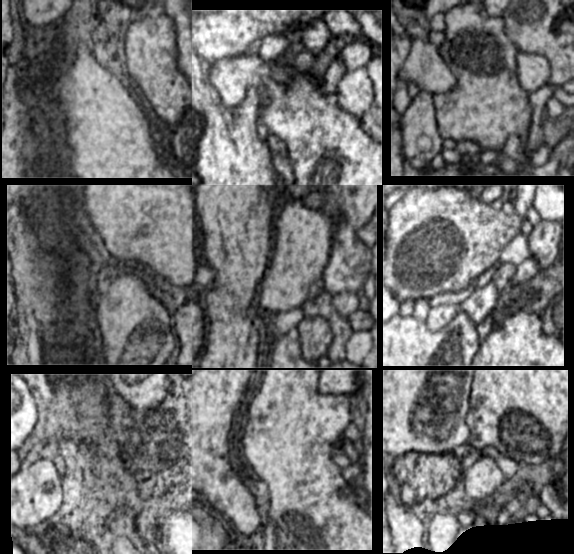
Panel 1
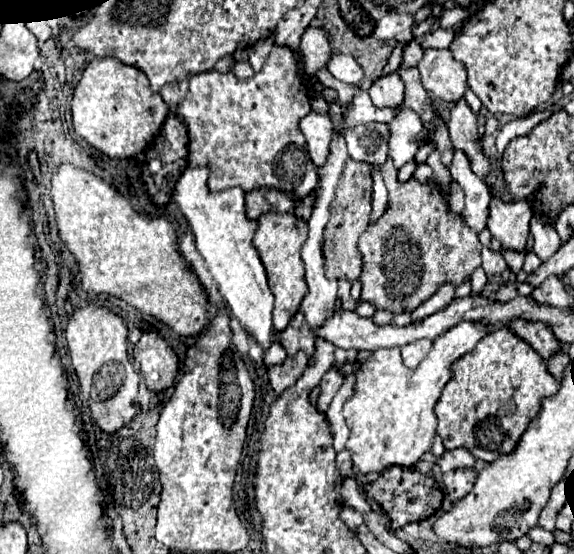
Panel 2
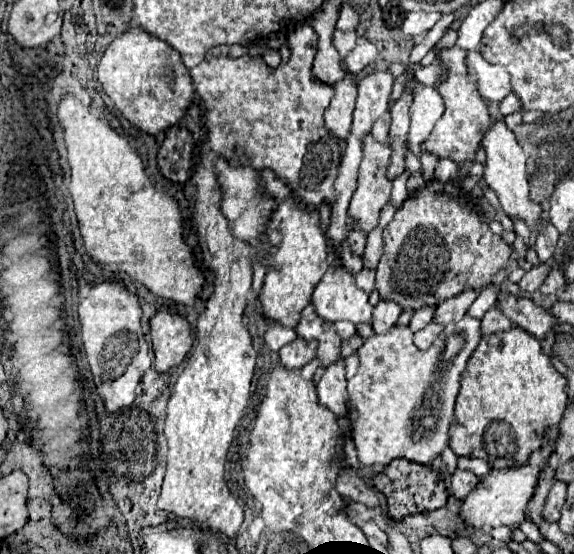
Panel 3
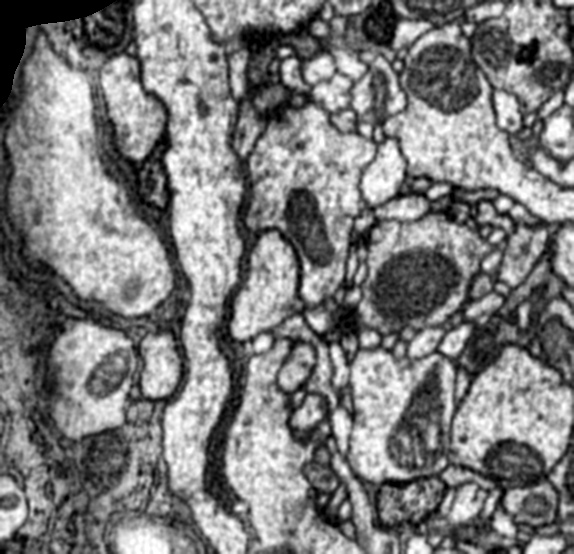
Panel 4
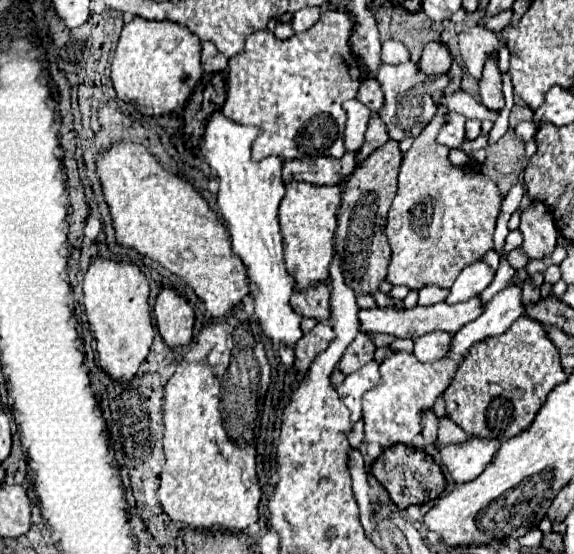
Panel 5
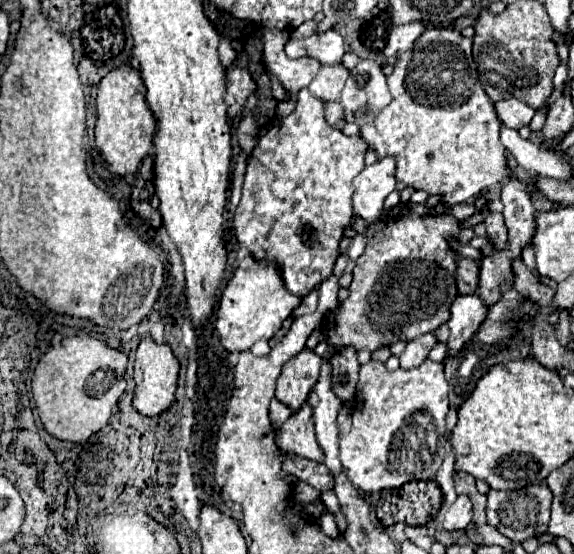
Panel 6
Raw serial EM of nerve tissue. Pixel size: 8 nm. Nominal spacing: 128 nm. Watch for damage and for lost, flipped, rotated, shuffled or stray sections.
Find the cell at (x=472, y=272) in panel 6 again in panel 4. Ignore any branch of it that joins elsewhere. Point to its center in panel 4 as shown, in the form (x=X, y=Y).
(x=483, y=284)

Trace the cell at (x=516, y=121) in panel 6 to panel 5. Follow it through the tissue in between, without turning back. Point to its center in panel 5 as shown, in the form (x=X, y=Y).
(x=476, y=45)

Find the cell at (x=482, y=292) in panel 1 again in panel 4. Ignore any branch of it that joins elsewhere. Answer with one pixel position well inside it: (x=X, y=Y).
(x=453, y=344)

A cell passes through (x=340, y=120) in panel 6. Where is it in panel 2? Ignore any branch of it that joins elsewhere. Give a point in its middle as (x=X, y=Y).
(x=350, y=209)

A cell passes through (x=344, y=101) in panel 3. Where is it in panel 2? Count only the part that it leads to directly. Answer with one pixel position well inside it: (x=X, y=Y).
(x=317, y=126)

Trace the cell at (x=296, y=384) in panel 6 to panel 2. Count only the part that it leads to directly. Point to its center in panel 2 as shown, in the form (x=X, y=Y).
(x=281, y=376)

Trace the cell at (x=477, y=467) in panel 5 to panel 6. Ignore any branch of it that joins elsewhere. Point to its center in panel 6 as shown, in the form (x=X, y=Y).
(x=458, y=517)

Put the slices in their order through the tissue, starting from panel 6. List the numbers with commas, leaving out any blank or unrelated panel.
6, 4, 1, 3, 2, 5

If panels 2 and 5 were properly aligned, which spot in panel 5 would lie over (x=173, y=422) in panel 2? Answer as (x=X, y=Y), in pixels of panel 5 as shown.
(x=184, y=392)

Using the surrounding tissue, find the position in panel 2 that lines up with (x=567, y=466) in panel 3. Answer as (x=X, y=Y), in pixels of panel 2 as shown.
(x=561, y=468)

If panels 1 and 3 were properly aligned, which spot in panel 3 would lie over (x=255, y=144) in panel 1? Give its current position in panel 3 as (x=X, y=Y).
(x=235, y=151)

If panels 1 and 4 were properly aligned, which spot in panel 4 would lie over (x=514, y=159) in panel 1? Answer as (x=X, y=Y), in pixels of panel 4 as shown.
(x=484, y=186)

